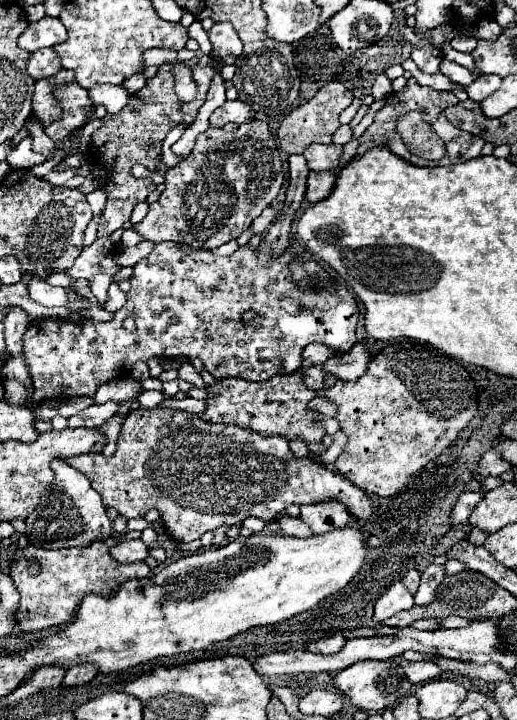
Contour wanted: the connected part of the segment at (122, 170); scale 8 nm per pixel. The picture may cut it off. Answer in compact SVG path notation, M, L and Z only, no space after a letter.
M161 65L159 73L153 79L147 79L145 87L141 91L137 91L135 95L129 95L129 105L125 105L125 109L121 109L121 113L117 113L117 117L109 117L109 115L103 117L103 127L99 127L91 135L91 149L85 153L93 165L103 167L107 173L111 173L111 177L105 179L107 203L105 203L105 209L97 223L97 237L107 237L109 233L123 227L123 223L129 221L135 205L145 201L147 195L151 191L155 191L157 185L149 177L135 179L131 175L131 165L141 163L151 173L157 169L157 159L163 153L161 151L163 139L167 137L167 133L173 127L181 125L181 123L191 125L195 121L195 115L197 115L201 103L205 101L205 93L209 89L213 75L215 75L215 69L209 65L191 67L191 77L197 83L197 95L193 101L183 103L175 93L175 77L171 73L171 65Z

